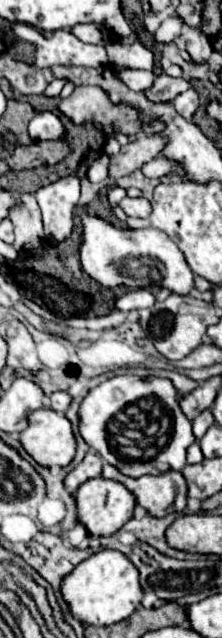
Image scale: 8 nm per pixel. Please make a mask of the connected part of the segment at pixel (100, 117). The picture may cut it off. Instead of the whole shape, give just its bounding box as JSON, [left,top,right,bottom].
[59,85,165,135]

